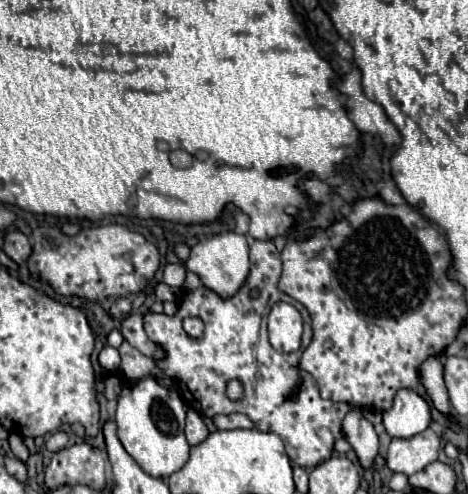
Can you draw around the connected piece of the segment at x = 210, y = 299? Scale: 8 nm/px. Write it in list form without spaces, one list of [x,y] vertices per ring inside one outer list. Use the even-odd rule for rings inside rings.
[[[249,240],[249,248],[251,248],[251,274],[245,282],[245,286],[229,300],[221,300],[213,290],[199,286],[193,292],[187,292],[183,296],[183,300],[179,302],[179,310],[173,318],[169,318],[167,314],[145,314],[145,332],[149,336],[151,342],[155,342],[161,350],[163,350],[163,358],[153,358],[155,366],[169,376],[173,382],[177,382],[179,394],[181,398],[187,402],[189,408],[199,410],[199,414],[213,418],[215,414],[231,414],[231,412],[241,412],[245,416],[249,416],[249,420],[255,424],[257,430],[263,432],[275,432],[281,436],[283,444],[285,444],[285,452],[289,456],[289,460],[301,468],[313,468],[319,462],[323,462],[325,458],[331,456],[333,452],[333,444],[335,440],[341,436],[341,418],[345,418],[345,414],[351,410],[349,404],[339,404],[333,400],[323,400],[319,396],[317,390],[317,382],[311,374],[305,374],[305,370],[301,370],[297,366],[299,358],[305,346],[311,342],[311,318],[305,310],[303,304],[299,304],[289,296],[285,296],[278,288],[279,276],[281,276],[281,258],[277,248],[273,246],[273,242],[263,242],[263,240]],[[251,290],[257,290],[259,296],[251,298]],[[279,301],[288,301],[294,305],[303,318],[303,333],[301,347],[297,352],[289,352],[289,354],[281,354],[277,350],[273,350],[273,346],[269,344],[268,338],[268,315],[271,307]],[[187,316],[197,316],[203,320],[205,324],[205,334],[201,340],[193,340],[185,334],[183,330],[183,320]],[[229,380],[239,380],[243,386],[243,398],[241,400],[229,400],[227,398],[227,382]]]

